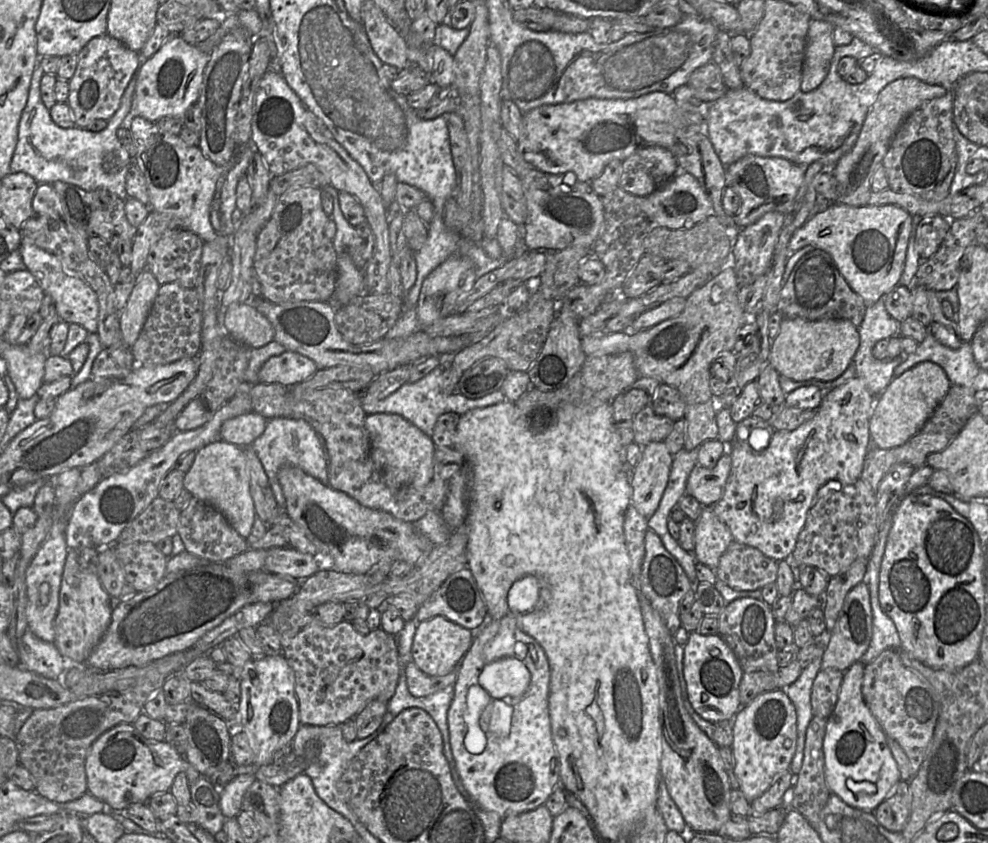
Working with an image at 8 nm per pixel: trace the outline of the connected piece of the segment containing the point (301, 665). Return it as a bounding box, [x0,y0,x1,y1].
[272,614,399,725]

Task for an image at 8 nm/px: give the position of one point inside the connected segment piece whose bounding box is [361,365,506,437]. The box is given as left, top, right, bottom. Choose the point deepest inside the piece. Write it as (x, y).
(421, 403)

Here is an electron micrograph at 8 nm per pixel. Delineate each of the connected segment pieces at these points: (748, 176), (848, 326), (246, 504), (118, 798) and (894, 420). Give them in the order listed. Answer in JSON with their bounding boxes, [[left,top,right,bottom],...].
[[725,155,805,229],[768,319,859,381],[183,439,255,538],[85,723,191,810],[870,361,951,449]]

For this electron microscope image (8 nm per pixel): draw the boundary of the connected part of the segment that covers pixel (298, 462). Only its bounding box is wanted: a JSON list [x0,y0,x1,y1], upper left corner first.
[250,417,327,509]

